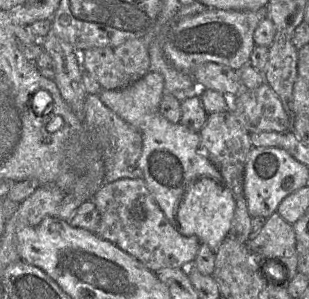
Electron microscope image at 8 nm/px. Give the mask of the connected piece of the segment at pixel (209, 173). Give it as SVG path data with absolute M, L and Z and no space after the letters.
M149 72L120 89L103 89L101 101L142 135L140 168L155 202L169 222L184 236L196 236L216 253L228 236L236 200L222 175L203 152L201 137L181 123L169 122L160 112L164 78Z

